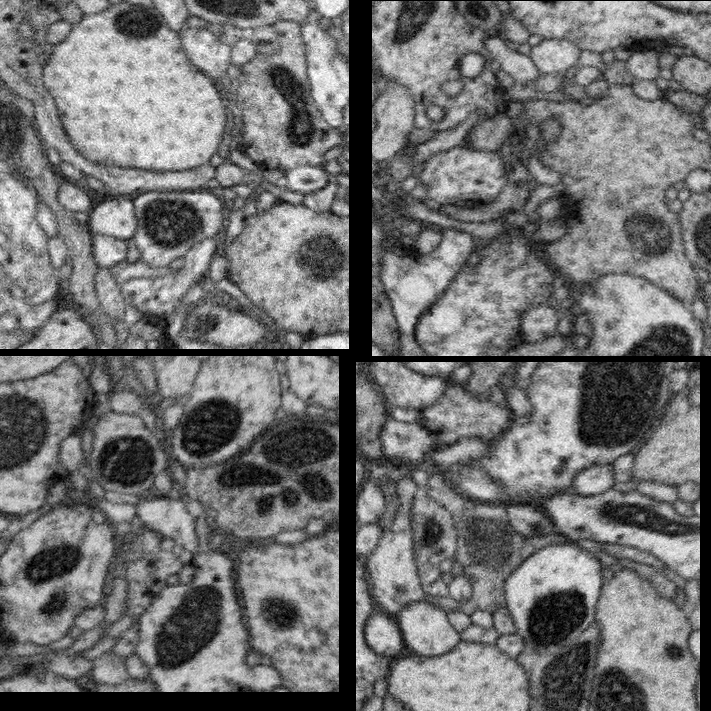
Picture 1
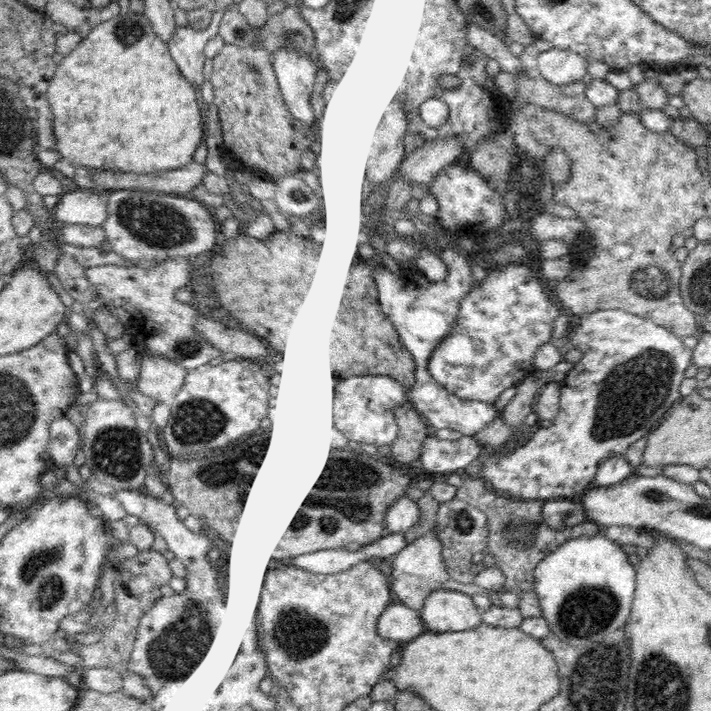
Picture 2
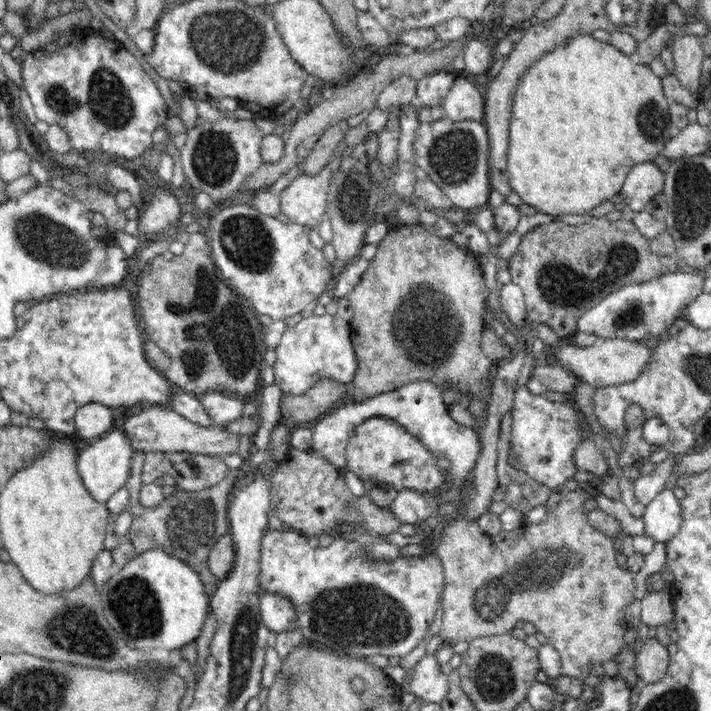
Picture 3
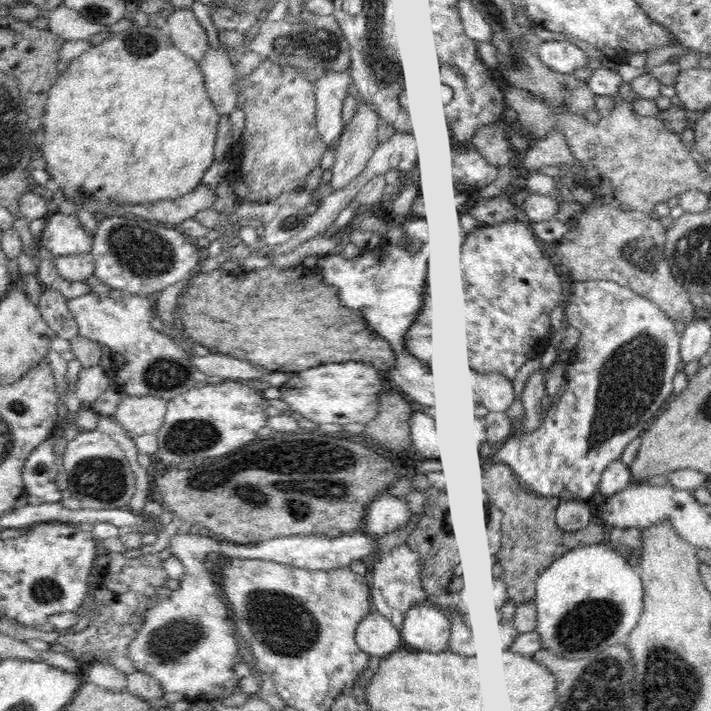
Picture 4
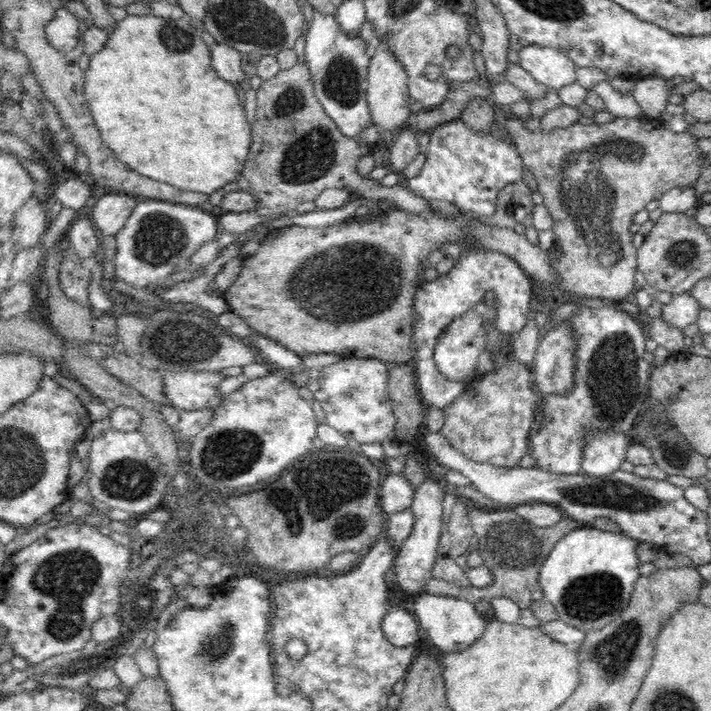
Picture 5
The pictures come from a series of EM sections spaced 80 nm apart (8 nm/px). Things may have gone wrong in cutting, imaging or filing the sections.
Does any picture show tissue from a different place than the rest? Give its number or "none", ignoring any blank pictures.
none

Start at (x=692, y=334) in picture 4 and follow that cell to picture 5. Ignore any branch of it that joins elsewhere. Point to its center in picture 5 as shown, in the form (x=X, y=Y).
(x=681, y=312)

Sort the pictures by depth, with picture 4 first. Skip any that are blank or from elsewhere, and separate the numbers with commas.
4, 2, 1, 3, 5

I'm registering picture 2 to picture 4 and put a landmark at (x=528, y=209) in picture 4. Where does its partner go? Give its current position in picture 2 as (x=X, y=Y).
(x=534, y=248)

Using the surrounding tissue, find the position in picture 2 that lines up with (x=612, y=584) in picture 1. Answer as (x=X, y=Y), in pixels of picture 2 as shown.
(x=648, y=574)

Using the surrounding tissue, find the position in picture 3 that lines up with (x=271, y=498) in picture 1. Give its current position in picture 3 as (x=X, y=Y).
(x=186, y=312)

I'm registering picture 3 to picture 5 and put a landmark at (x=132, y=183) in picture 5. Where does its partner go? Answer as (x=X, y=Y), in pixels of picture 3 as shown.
(x=499, y=116)

